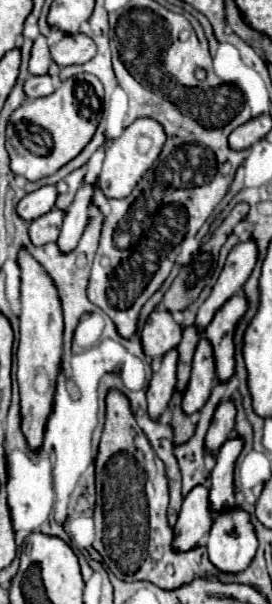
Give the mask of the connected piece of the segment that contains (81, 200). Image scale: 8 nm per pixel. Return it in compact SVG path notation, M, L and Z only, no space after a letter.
M83 184L79 188L79 192L75 194L73 204L65 210L61 234L57 238L59 252L67 254L67 252L71 252L71 250L77 248L77 242L81 240L83 230L87 226L87 206L91 202L91 196L93 196L93 186Z

